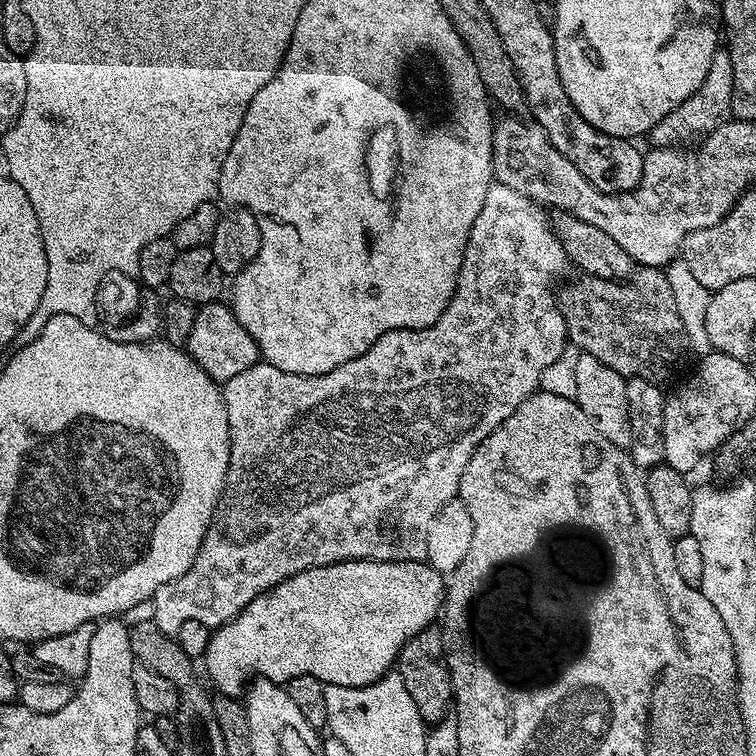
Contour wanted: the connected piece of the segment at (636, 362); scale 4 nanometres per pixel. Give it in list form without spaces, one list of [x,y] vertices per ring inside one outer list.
[[[658,268],[635,269],[627,281],[581,275],[557,295],[569,343],[598,358],[625,378],[642,377],[659,384],[673,374],[688,351],[667,273]]]

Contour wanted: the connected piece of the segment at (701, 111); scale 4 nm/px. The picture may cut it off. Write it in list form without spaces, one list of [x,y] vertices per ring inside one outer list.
[[[717,50],[710,62],[710,70],[706,70],[706,78],[702,78],[702,86],[686,98],[658,126],[654,126],[650,133],[650,140],[655,147],[671,148],[687,145],[687,140],[699,141],[712,133],[718,126],[727,124],[732,116],[732,95],[734,94],[734,66],[730,62],[727,51]]]

